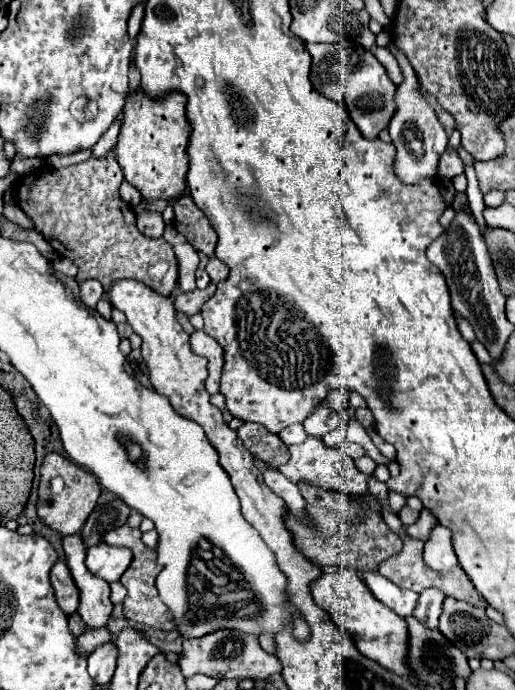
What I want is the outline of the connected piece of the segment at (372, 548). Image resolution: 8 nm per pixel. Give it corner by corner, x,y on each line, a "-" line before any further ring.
299,484
305,500
307,500
307,514
311,520
315,520
315,526
309,528
293,518
287,522
289,530
293,532
295,544
301,548
301,552
311,558
319,566
339,566
339,564
349,564
351,568
357,570
377,570
377,566
399,554
401,552
401,538
383,522
381,518
381,504
377,502
375,496
367,496
365,502
365,520
357,526
349,526
341,520
341,514
337,510
337,504
341,504
345,498
339,492
327,492
311,484

